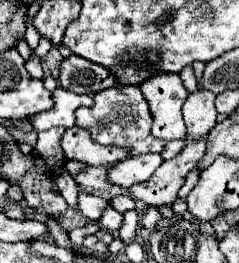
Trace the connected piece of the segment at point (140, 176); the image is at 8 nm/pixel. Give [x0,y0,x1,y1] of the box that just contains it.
[108,153,162,187]

